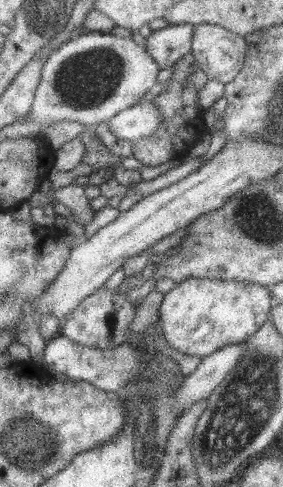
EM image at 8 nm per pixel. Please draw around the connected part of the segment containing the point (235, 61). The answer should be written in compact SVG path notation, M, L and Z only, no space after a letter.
M204 22L194 26L191 53L210 80L230 83L242 69L246 48L244 37L220 25Z

